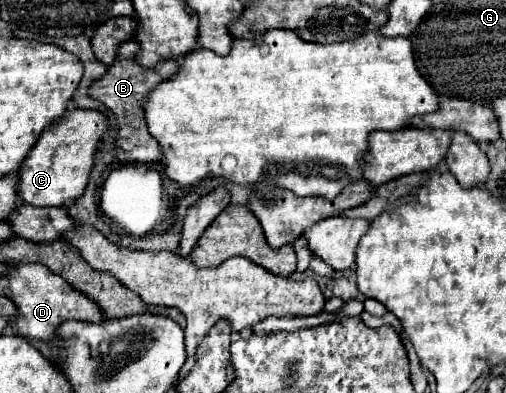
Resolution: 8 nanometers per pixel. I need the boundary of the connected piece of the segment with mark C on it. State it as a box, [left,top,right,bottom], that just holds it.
[16,109,108,207]

